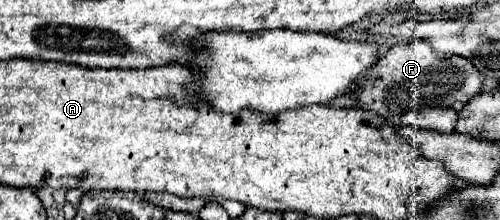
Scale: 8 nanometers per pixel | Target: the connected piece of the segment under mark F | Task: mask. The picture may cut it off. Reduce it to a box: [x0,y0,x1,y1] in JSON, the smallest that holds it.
[356,40,484,122]

